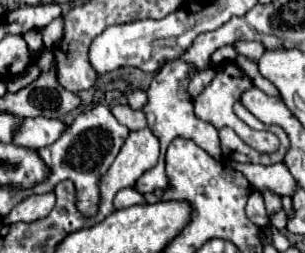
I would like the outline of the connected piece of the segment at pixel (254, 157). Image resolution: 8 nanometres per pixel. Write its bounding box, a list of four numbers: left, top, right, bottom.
[220,127,288,165]

